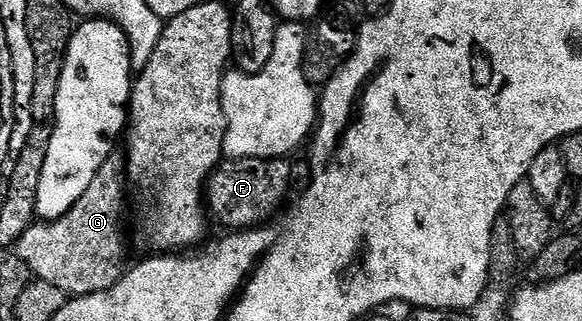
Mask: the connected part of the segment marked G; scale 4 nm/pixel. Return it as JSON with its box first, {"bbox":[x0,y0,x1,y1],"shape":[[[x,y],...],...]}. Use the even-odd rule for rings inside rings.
{"bbox":[17,152,129,298],"shape":[[[113,152],[101,164],[101,172],[93,176],[93,184],[85,196],[57,220],[36,221],[17,244],[22,262],[31,269],[32,275],[48,281],[68,296],[83,298],[86,294],[105,292],[113,288],[125,273],[123,261],[127,250],[123,247],[123,197],[129,194],[127,185],[127,159],[122,153]]]}

